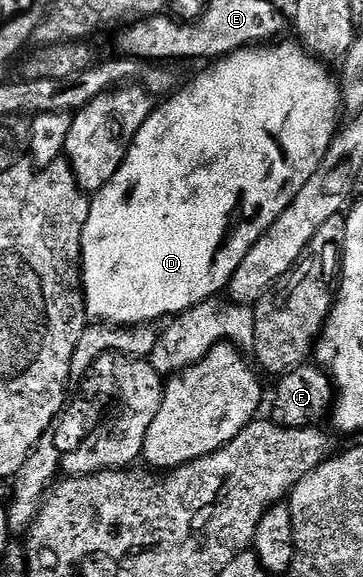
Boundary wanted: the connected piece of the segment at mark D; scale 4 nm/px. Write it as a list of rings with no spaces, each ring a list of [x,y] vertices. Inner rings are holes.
[[[290,39],[278,40],[276,43],[262,43],[259,45],[247,45],[243,49],[237,49],[233,53],[226,54],[225,57],[218,57],[212,62],[210,69],[205,69],[198,75],[194,81],[189,81],[181,90],[170,92],[164,98],[165,102],[158,104],[153,110],[153,114],[145,120],[143,127],[139,127],[139,131],[135,135],[135,139],[129,144],[127,155],[123,159],[123,163],[119,167],[119,171],[115,171],[115,175],[110,179],[103,188],[92,198],[89,206],[89,214],[87,215],[87,227],[83,227],[83,243],[81,244],[81,268],[83,270],[83,288],[85,291],[85,312],[94,322],[104,323],[112,327],[132,327],[144,326],[146,323],[157,323],[160,317],[164,319],[172,318],[178,313],[185,313],[189,309],[202,304],[210,299],[218,296],[217,292],[224,290],[235,275],[236,268],[242,263],[244,256],[254,247],[261,236],[263,236],[271,227],[271,223],[275,223],[275,219],[279,219],[279,215],[283,215],[283,211],[295,199],[295,195],[303,187],[303,183],[307,183],[307,179],[311,179],[311,175],[315,175],[315,171],[319,167],[319,163],[325,157],[329,144],[333,142],[333,138],[339,132],[339,121],[337,125],[337,116],[343,113],[343,102],[341,99],[341,87],[336,76],[329,74],[329,69],[324,60],[318,59],[309,52],[308,49],[302,47],[296,40]]]

